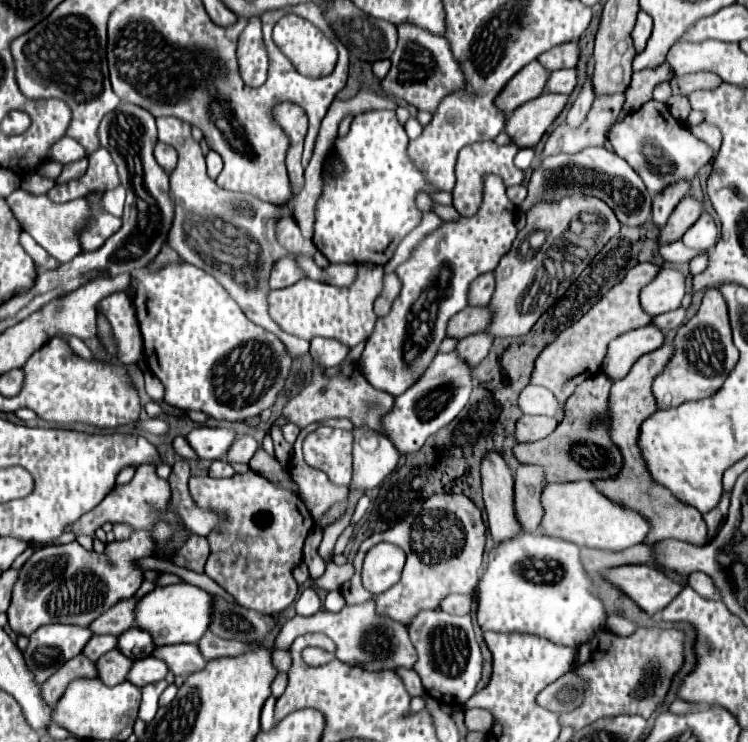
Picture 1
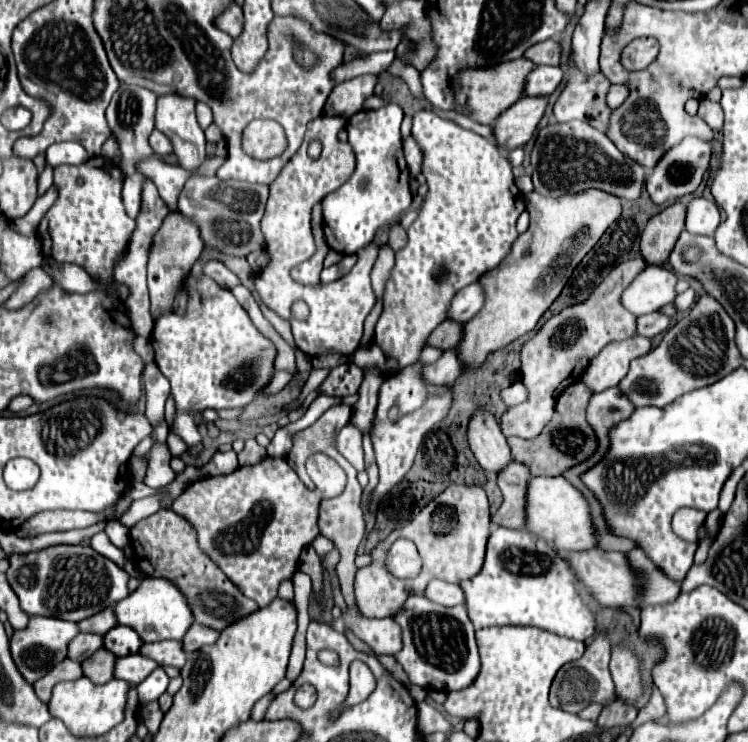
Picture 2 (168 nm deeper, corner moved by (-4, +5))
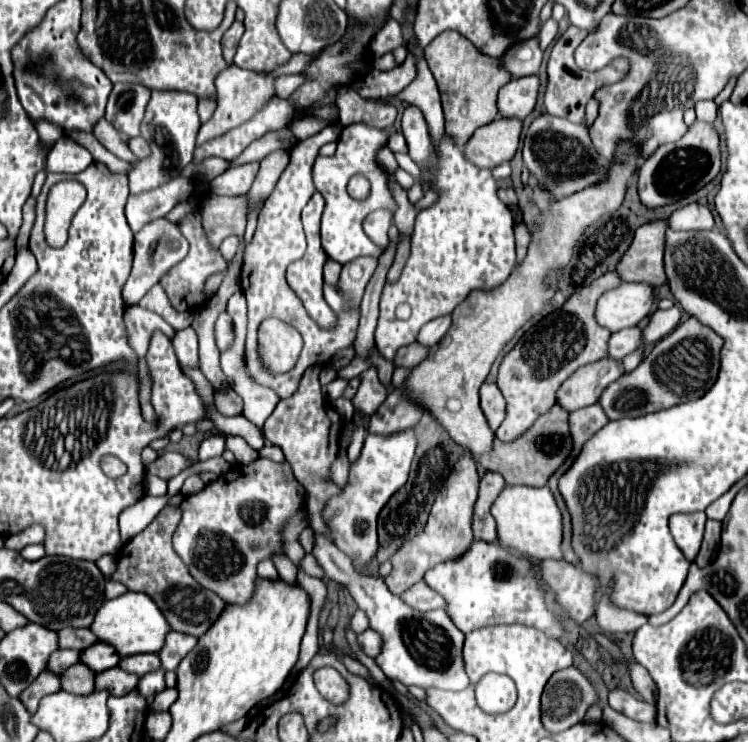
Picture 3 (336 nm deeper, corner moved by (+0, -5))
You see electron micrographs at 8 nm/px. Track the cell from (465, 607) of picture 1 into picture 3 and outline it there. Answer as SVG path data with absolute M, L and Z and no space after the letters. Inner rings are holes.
M418 582L416 586L408 588L400 598L408 606L414 606L420 612L428 612L428 610L436 610L436 608L446 608L446 600L442 596L438 596L438 592L432 590L426 582Z

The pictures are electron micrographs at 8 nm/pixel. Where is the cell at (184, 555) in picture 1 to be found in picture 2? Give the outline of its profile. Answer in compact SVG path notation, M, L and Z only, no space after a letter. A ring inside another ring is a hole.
M158 510L156 514L140 520L130 528L132 562L146 578L170 580L186 598L194 622L212 630L222 630L234 620L258 610L254 600L242 596L242 592L218 570L216 564L198 548L194 528L182 516L172 510Z

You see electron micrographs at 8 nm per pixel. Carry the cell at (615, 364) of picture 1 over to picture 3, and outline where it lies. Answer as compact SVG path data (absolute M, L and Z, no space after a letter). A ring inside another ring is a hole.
M602 358L598 362L578 368L558 390L556 402L568 410L580 410L600 400L600 394L624 374L622 362L614 358Z

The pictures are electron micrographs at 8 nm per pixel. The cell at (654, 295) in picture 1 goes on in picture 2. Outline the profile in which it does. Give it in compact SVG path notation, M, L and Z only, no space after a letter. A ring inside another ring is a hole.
M646 266L632 282L630 282L630 288L626 288L622 292L622 306L632 312L634 316L642 316L642 314L650 314L650 312L656 312L658 308L662 308L664 304L672 304L672 300L676 298L676 274L662 268L662 266Z

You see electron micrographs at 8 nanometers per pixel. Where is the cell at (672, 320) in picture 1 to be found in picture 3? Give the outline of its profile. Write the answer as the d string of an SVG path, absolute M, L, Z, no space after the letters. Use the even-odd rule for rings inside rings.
M638 326L616 332L610 338L610 346L608 346L610 356L622 360L626 354L632 354L636 348L642 348L640 344L644 342L644 338L640 338L640 336L642 336L642 328L638 328Z

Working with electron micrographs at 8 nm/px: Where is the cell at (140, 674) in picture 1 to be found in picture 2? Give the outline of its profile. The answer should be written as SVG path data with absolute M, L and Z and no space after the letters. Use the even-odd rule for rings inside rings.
M130 654L124 658L118 658L114 664L114 678L120 678L128 684L140 684L158 664L150 658L144 658L142 654Z

